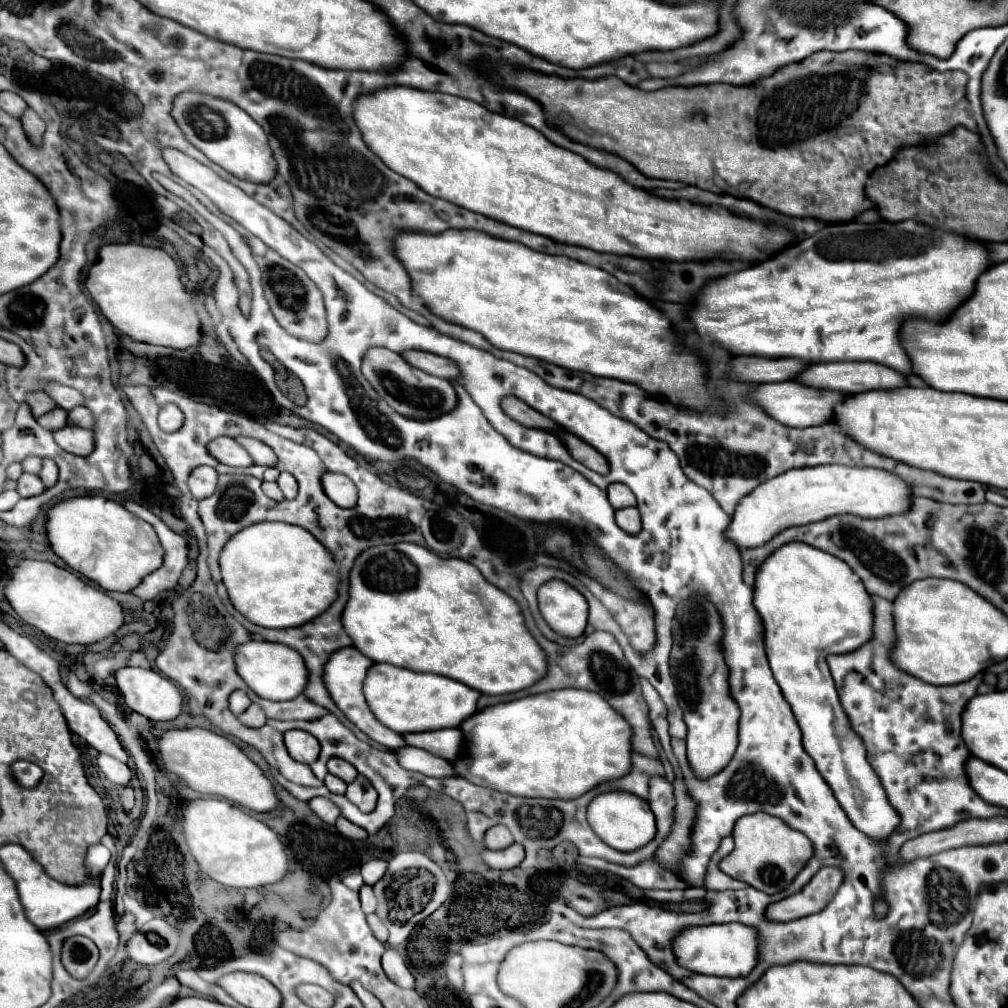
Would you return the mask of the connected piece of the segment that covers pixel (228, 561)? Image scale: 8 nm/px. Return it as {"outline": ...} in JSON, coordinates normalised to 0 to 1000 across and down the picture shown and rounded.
{"outline":[[[253,519],[233,531],[217,553],[229,598],[247,616],[285,624],[311,616],[336,590],[336,563],[326,545],[305,525],[287,519]]]}

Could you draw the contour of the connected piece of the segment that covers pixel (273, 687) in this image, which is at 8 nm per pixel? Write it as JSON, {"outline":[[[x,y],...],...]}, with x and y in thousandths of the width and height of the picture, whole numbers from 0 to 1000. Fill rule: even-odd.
{"outline":[[[247,636],[247,638],[241,638],[241,642],[235,642],[233,656],[235,656],[237,670],[261,693],[287,695],[297,691],[305,682],[307,666],[303,662],[303,656],[293,644],[285,640],[267,638],[267,636]]]}

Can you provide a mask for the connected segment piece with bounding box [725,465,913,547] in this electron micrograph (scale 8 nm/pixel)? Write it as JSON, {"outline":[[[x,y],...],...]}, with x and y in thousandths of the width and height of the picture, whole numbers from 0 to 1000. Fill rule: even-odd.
{"outline":[[[813,461],[785,465],[749,483],[733,497],[719,533],[731,543],[755,543],[781,523],[801,521],[834,509],[866,515],[892,511],[904,505],[904,489],[906,487],[892,471],[868,463]]]}

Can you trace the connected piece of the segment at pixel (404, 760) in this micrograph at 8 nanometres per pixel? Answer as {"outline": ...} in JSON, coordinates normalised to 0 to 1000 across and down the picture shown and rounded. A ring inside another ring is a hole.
{"outline":[[[400,741],[394,745],[394,751],[402,763],[420,767],[424,771],[451,771],[453,769],[447,755],[434,751],[416,741]]]}

